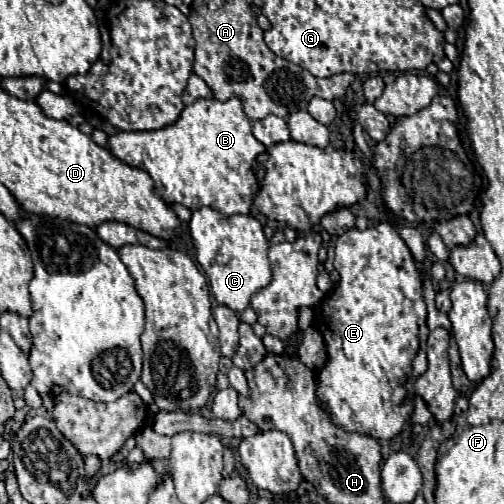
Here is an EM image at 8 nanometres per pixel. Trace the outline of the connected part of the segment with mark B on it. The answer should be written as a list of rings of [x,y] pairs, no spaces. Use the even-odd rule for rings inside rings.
[[[214,98],[196,100],[194,104],[184,108],[184,112],[174,124],[150,132],[118,132],[108,138],[108,148],[124,164],[148,172],[150,178],[154,180],[156,194],[168,204],[176,202],[190,210],[212,206],[224,216],[250,212],[256,192],[260,188],[260,180],[254,170],[256,158],[266,152],[266,146],[254,138],[252,124],[246,118],[242,110],[242,102],[238,98],[230,98],[226,102],[218,102]]]

